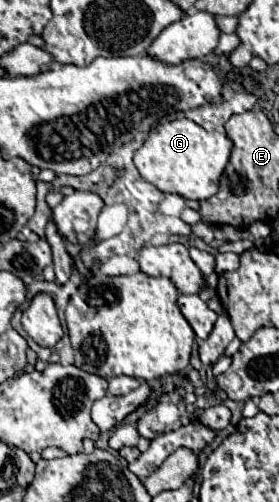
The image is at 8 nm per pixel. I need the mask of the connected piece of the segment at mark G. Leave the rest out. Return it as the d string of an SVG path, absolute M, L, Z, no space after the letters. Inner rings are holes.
M175 119L151 129L143 147L135 153L135 167L141 177L163 193L177 193L185 199L209 199L217 193L219 177L231 155L231 139L219 131L205 131L191 119Z

